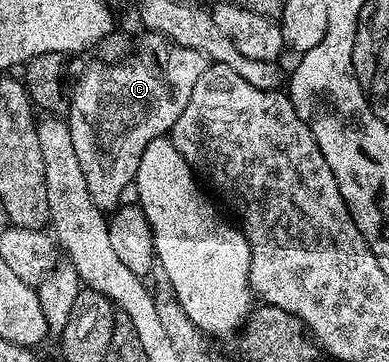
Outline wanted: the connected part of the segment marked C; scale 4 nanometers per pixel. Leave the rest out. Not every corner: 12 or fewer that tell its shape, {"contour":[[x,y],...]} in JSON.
{"contour":[[149,31],[71,86],[90,199],[120,208],[210,64]]}

